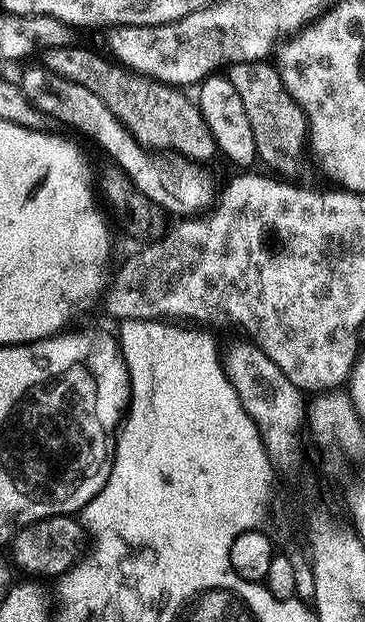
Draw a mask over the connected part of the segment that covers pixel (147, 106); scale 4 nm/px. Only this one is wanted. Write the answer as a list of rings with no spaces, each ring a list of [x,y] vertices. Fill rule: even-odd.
[[[67,45],[50,48],[43,52],[42,58],[52,75],[76,82],[94,93],[111,118],[116,123],[120,122],[144,146],[141,148],[152,153],[181,155],[193,161],[217,158],[216,138],[210,133],[195,98],[187,90],[151,79],[149,75],[138,71],[131,71],[107,54],[99,55],[88,47]]]

